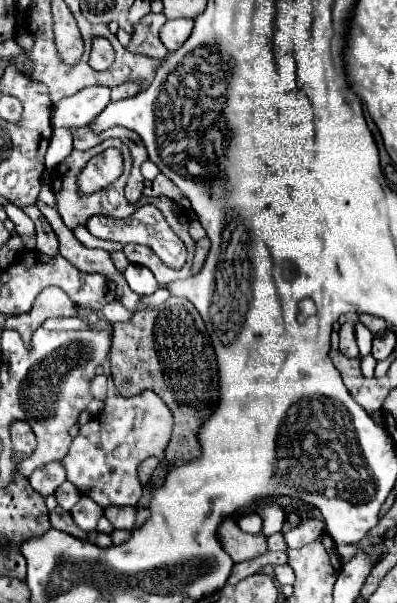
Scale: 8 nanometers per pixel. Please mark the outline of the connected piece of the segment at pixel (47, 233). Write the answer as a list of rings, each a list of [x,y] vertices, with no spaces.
[[[28,205],[22,209],[36,225],[36,235],[38,235],[38,241],[36,241],[36,251],[40,253],[46,253],[48,257],[54,257],[58,255],[58,237],[56,233],[52,231],[50,223],[46,221],[46,217],[42,215],[42,211],[36,207],[36,205]]]

